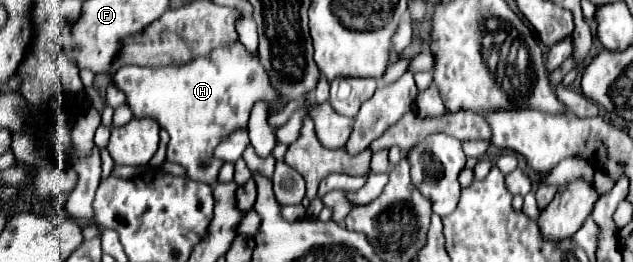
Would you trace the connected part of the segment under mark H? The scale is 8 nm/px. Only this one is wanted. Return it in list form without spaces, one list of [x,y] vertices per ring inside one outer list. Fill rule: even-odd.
[[[235,41],[227,47],[217,47],[207,55],[199,55],[189,63],[183,65],[163,65],[163,67],[123,67],[117,75],[113,75],[113,83],[125,93],[127,105],[137,109],[139,107],[139,117],[149,117],[155,119],[163,129],[169,133],[169,147],[167,147],[167,161],[179,163],[191,179],[197,179],[201,183],[213,185],[217,183],[217,173],[223,165],[221,159],[213,159],[211,153],[213,149],[227,139],[231,133],[237,129],[247,129],[251,109],[258,101],[263,101],[267,105],[267,113],[275,115],[285,109],[285,101],[279,95],[279,91],[271,85],[271,79],[263,65],[259,62],[259,53],[251,53],[245,49],[243,43]],[[201,161],[209,161],[209,165],[203,169]]]

